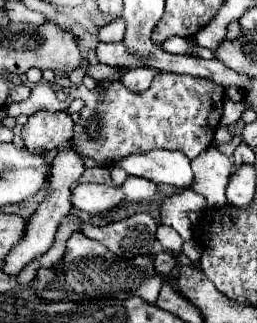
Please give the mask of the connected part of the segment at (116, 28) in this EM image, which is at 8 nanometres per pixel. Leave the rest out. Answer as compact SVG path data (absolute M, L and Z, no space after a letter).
M119 17L111 21L109 25L101 27L99 31L99 41L121 41L125 35L125 21Z

